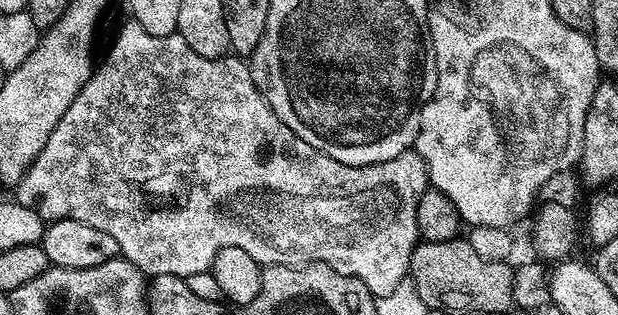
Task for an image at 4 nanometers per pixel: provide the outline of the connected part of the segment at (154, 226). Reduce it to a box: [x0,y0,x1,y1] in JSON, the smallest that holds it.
[16,19,427,299]

